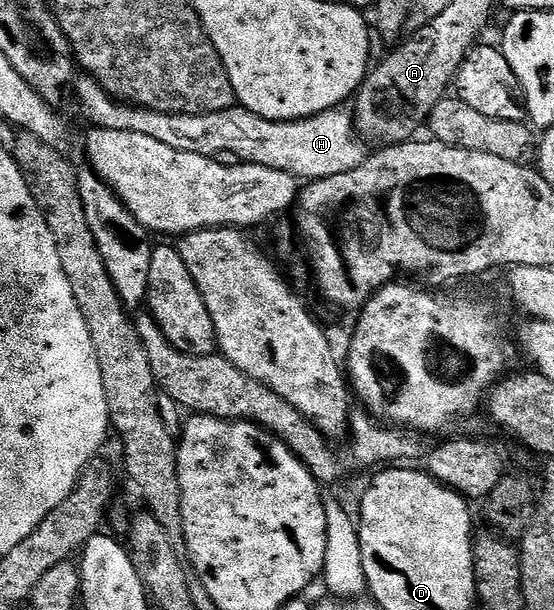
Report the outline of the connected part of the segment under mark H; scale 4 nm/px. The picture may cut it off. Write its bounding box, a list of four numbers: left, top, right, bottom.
[75,77,366,181]

